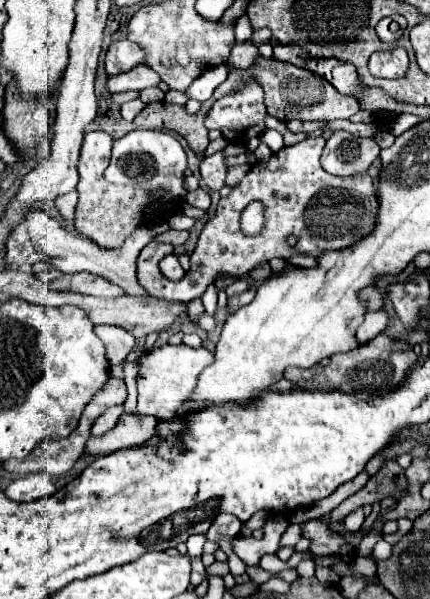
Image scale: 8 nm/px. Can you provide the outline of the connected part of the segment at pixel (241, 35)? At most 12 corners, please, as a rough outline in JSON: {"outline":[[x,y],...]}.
{"outline":[[241,16],[235,24],[235,40],[249,40],[249,18]]}

